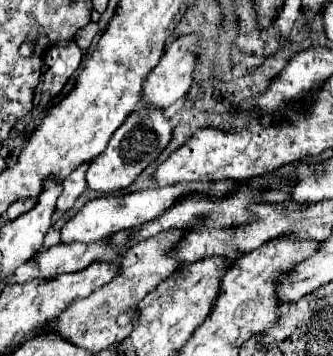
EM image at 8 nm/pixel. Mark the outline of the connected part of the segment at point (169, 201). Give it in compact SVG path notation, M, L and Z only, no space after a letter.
M222 180L222 182L188 182L188 184L174 184L174 186L164 186L164 188L146 188L138 192L130 192L124 196L100 196L90 200L80 212L76 212L64 226L62 226L62 240L60 244L72 244L72 242L98 242L106 238L112 232L124 230L138 226L142 222L148 222L156 216L160 216L166 208L170 208L178 198L192 194L192 192L202 192L208 194L210 198L220 198L224 196L232 186L232 180Z

